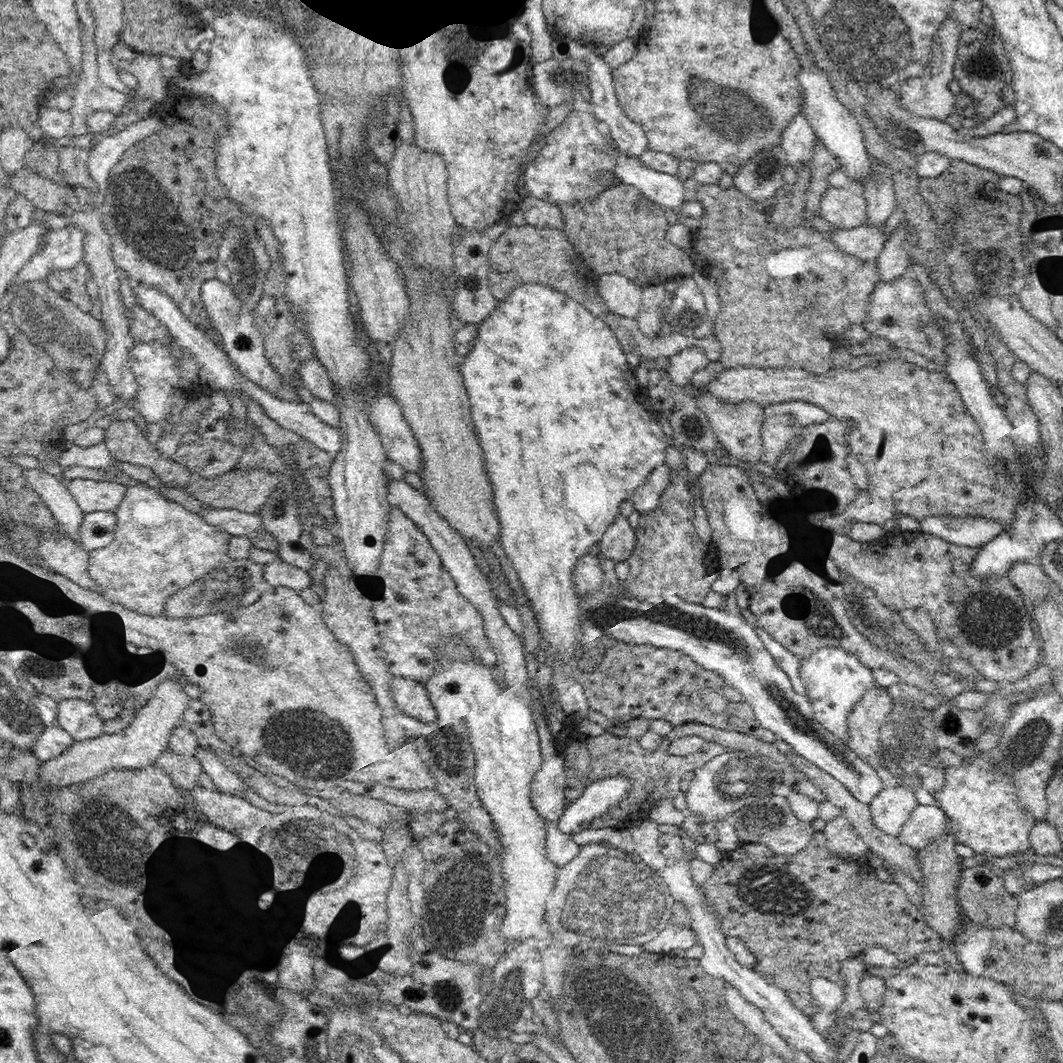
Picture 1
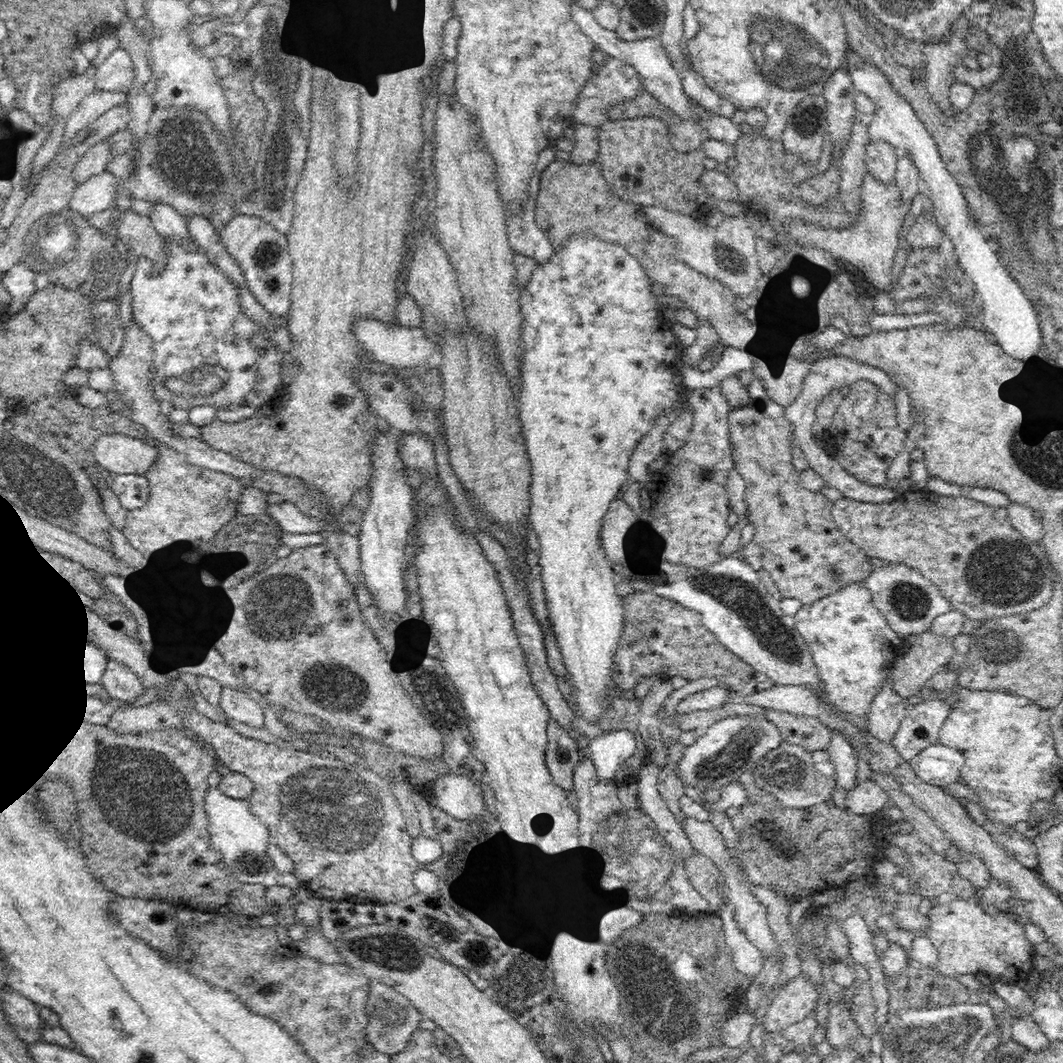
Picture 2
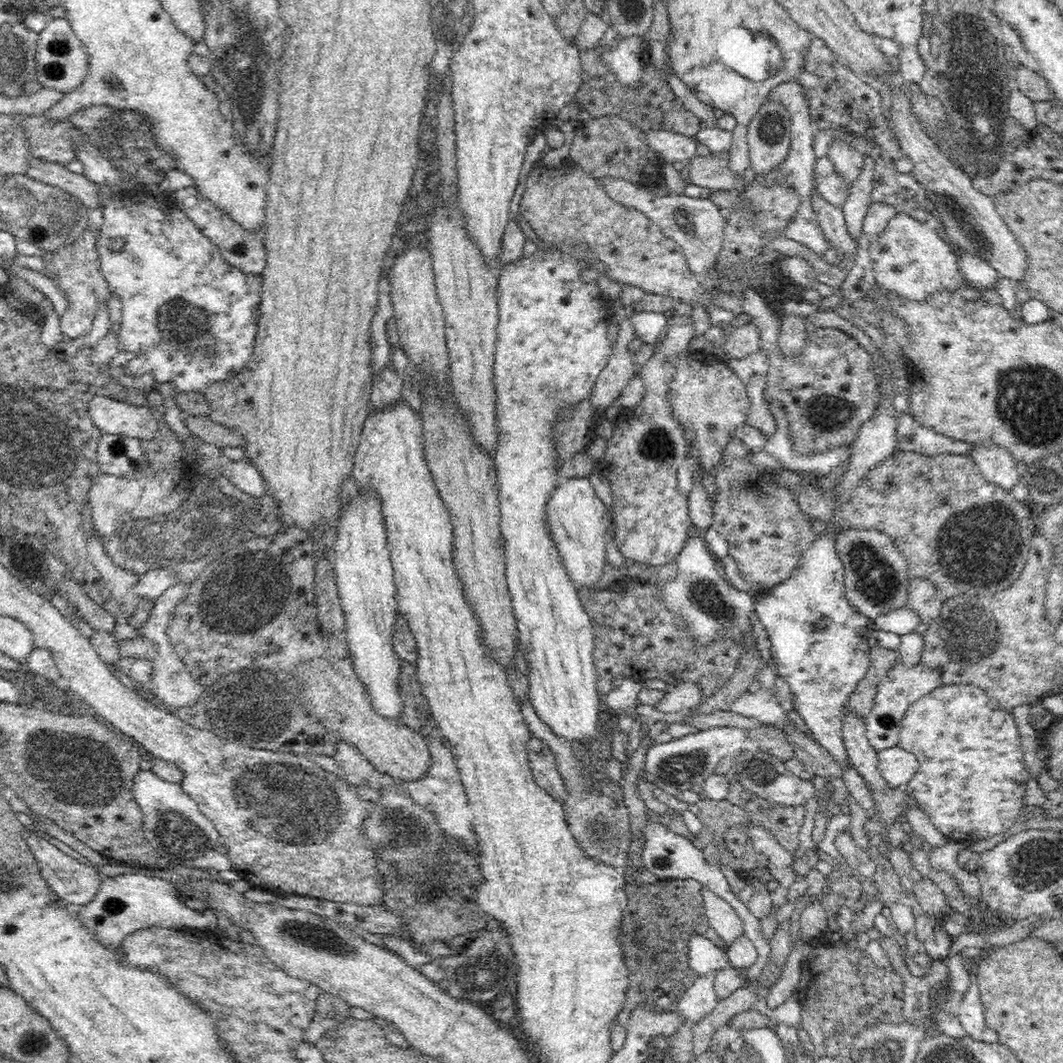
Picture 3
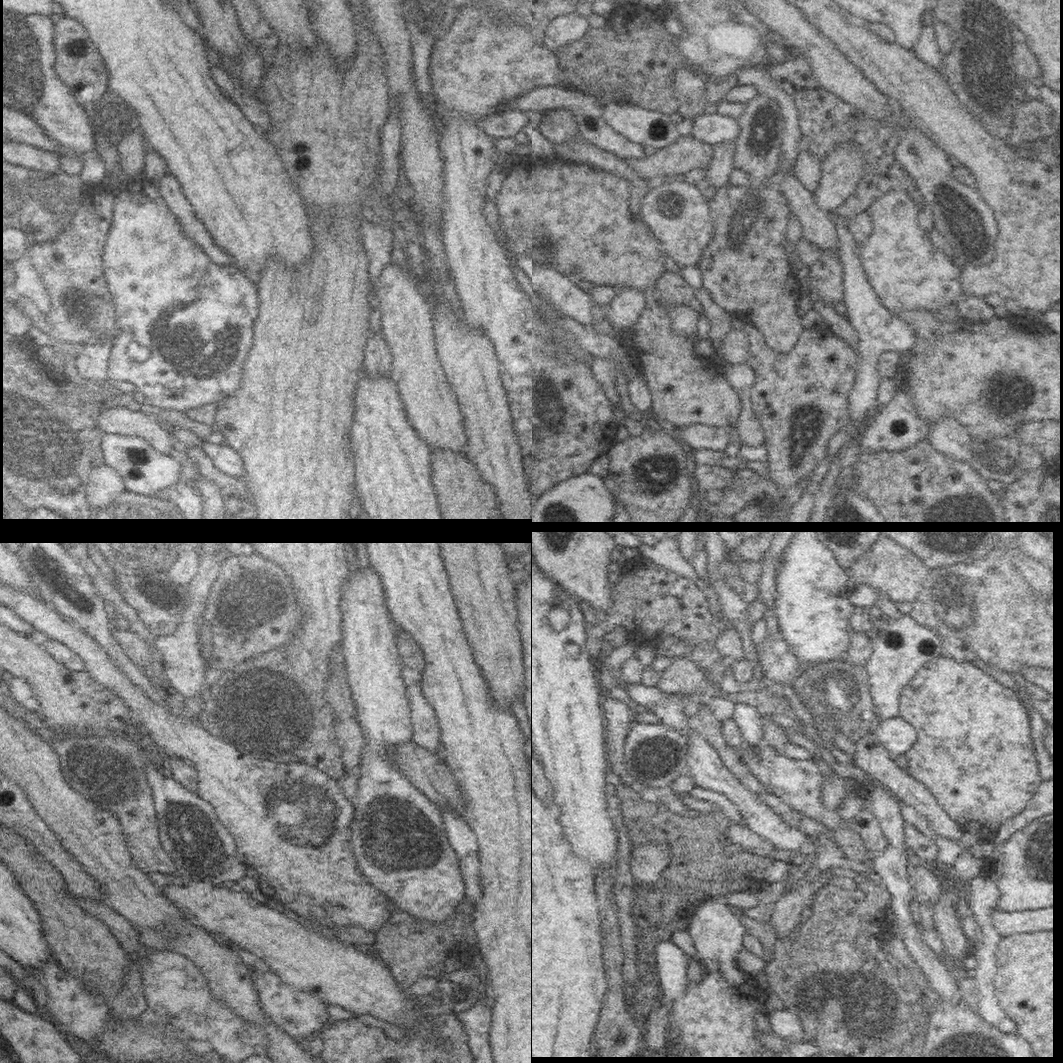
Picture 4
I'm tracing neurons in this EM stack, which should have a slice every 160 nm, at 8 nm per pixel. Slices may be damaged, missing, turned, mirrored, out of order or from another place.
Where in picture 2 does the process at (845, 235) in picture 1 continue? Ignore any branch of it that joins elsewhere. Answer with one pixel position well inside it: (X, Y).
(870, 250)

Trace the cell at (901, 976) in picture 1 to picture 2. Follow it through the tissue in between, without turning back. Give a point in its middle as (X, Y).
(970, 941)

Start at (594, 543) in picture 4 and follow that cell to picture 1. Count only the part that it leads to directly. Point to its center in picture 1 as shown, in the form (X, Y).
(589, 574)

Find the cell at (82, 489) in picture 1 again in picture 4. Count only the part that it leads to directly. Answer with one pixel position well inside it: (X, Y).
(128, 422)

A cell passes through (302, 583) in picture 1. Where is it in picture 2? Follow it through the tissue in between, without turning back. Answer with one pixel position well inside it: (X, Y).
(293, 521)

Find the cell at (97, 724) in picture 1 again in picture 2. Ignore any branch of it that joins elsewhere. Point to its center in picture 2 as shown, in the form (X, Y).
(121, 683)

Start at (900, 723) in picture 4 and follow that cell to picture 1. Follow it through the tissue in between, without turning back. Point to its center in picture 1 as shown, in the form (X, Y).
(926, 826)

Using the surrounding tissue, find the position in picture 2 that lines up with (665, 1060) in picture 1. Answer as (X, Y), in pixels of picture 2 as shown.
(690, 1022)

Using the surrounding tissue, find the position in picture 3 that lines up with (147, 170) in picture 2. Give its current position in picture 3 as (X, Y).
(100, 145)

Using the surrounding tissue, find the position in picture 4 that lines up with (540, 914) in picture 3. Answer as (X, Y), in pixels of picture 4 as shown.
(525, 930)

